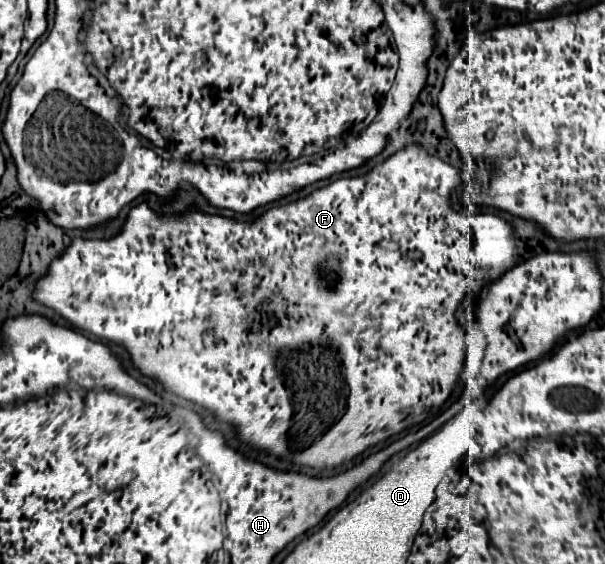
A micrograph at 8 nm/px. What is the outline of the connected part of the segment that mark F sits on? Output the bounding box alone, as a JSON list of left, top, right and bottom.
[31,144,515,470]

